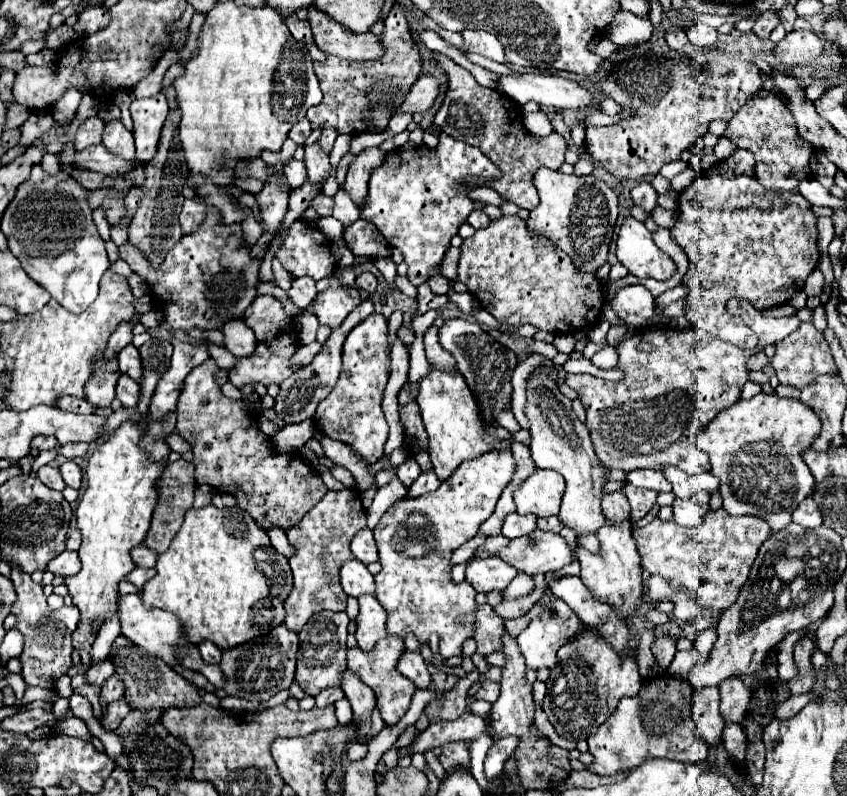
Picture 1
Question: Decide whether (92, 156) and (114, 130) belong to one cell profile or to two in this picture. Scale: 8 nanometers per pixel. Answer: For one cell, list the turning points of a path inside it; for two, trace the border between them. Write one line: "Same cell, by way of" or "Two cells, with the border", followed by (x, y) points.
Two cells, with the border (102, 144), (107, 146), (111, 153), (120, 155), (123, 159), (127, 159), (127, 161), (138, 161)

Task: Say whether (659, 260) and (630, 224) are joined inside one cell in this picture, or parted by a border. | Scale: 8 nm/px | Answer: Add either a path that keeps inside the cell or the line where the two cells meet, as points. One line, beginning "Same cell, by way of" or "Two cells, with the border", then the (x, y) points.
Same cell, by way of (639, 233)

